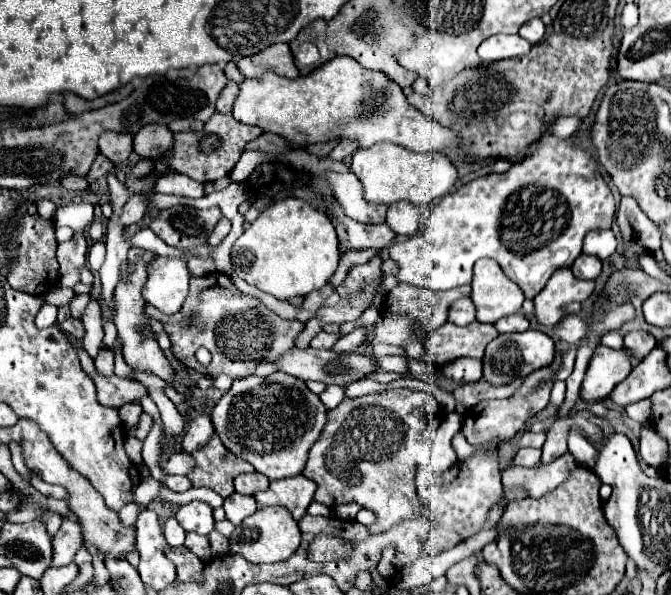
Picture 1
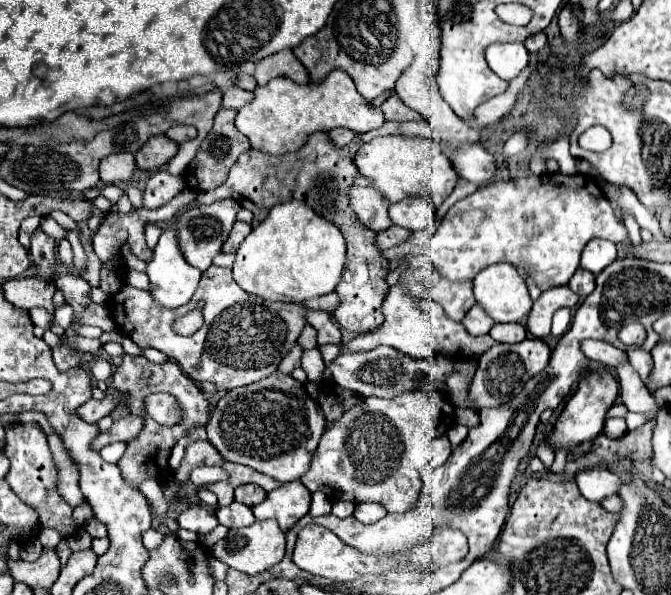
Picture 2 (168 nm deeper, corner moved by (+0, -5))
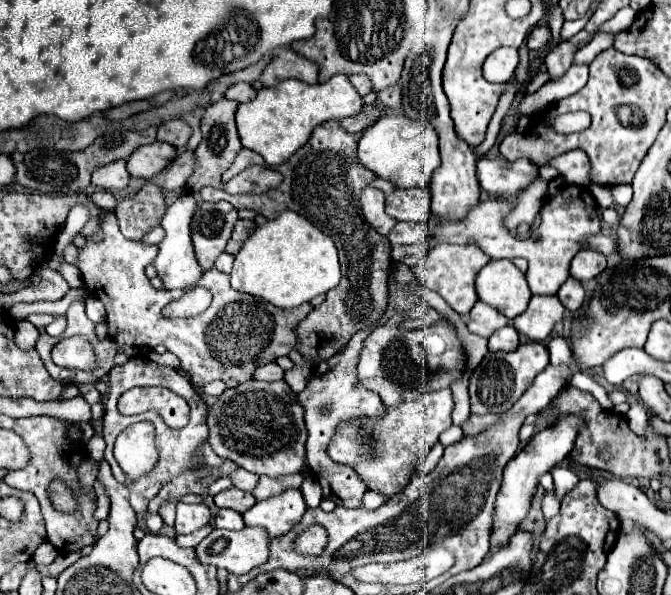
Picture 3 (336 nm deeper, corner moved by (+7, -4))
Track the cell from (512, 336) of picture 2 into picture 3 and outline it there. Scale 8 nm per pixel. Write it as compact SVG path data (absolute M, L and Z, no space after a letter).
M512 325L502 327L488 339L490 351L514 351L520 345L520 335Z

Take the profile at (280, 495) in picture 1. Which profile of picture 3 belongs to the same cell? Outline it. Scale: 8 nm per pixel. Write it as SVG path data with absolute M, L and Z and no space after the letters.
M298 489L284 491L284 495L276 495L266 501L258 501L252 509L244 513L244 523L248 527L266 529L268 537L280 537L288 533L296 523L302 521L306 513L306 501Z

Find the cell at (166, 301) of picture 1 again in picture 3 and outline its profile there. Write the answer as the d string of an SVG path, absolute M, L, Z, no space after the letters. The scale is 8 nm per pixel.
M184 193L178 199L174 199L174 203L168 205L166 215L162 219L162 227L166 231L166 237L158 245L160 251L154 261L154 267L158 269L158 277L164 281L166 289L190 289L198 283L198 279L204 273L204 269L196 261L196 253L194 253L194 245L192 245L192 237L190 237L190 223L192 223L192 215L194 215L196 207L198 207L196 195Z

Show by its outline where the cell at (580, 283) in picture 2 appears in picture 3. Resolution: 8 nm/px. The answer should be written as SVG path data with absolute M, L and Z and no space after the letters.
M566 279L566 283L558 289L558 299L560 299L560 303L568 309L568 311L578 311L582 305L584 305L584 301L586 301L586 289L584 289L584 285L580 283L580 281L576 281L576 279Z

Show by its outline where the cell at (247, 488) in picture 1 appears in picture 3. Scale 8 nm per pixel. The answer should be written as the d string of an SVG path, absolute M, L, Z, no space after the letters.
M232 487L232 489L220 491L220 493L214 497L214 503L216 503L216 507L234 509L234 511L238 511L238 513L244 513L244 511L248 511L248 509L256 503L256 499L254 499L254 495L248 495L246 491L240 491L240 489Z

